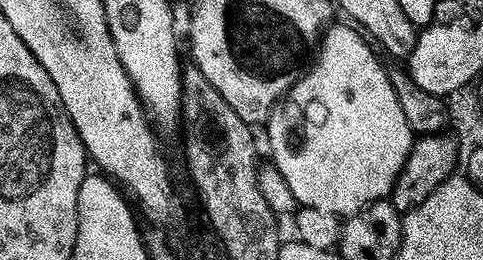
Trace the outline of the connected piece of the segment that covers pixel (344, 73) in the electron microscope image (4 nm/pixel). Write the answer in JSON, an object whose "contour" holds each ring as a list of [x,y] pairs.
{"contour":[[[346,22],[337,23],[323,32],[323,42],[311,70],[279,100],[265,124],[265,130],[271,142],[275,167],[287,182],[296,204],[350,217],[362,207],[390,196],[411,152],[413,132],[409,121],[405,121],[405,113],[401,113],[401,101],[391,83],[388,68],[383,68],[378,57],[371,52],[372,44],[354,26]]]}

